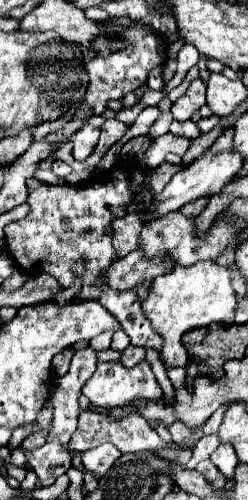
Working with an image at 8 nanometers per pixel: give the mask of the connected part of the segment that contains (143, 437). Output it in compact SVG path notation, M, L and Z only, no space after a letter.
M82 412L78 430L72 436L70 450L92 450L102 442L112 442L122 452L142 452L164 448L160 436L144 424L144 420L120 420L114 422L98 412Z

